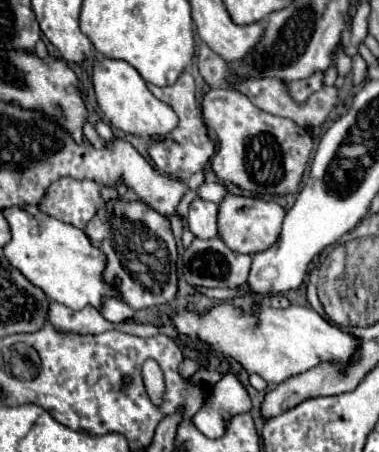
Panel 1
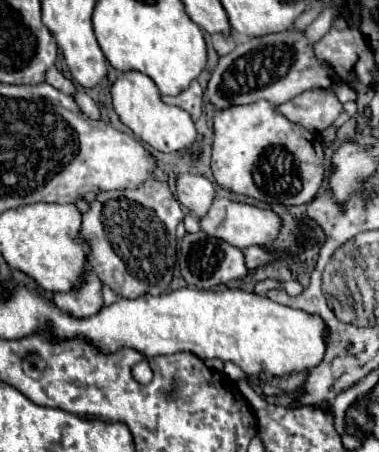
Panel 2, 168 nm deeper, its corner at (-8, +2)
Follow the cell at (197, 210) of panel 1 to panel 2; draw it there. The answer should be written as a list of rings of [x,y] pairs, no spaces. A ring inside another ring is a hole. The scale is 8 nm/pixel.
[[[178,174],[176,176],[176,198],[180,204],[184,204],[194,216],[202,218],[212,200],[214,200],[214,186],[208,178],[198,174]]]

